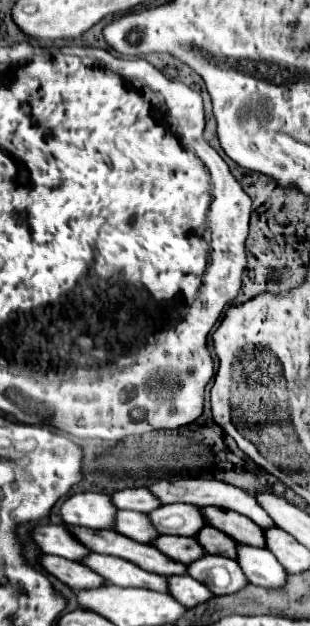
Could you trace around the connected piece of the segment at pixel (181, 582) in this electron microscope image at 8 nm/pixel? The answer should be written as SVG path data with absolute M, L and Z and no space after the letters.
M169 575L167 583L171 597L177 599L183 607L195 607L197 603L205 603L213 597L203 583L191 579L189 575Z

